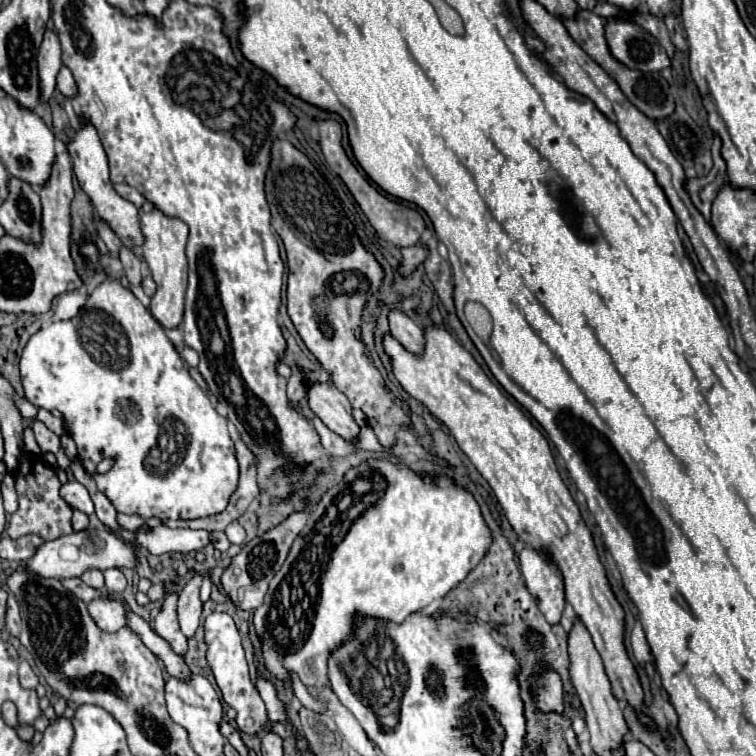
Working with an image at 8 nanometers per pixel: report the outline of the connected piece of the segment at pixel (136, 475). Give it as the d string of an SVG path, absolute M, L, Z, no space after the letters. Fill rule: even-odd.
M86 233L78 251L94 269L104 273L104 281L88 295L84 309L72 321L44 325L30 337L20 357L26 399L40 409L58 409L64 415L66 429L78 447L84 469L94 475L98 489L118 513L136 513L162 521L222 513L238 487L238 459L228 431L228 419L212 407L208 395L190 377L188 369L184 369L184 361L164 327L120 279L100 267L100 259L106 253L98 247L98 241ZM106 457L114 457L116 465L108 473L98 475L96 465Z

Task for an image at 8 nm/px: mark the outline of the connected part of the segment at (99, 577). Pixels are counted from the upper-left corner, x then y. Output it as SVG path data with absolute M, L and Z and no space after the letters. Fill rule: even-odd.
M90 569L82 575L82 581L94 589L104 589L104 575L100 569Z

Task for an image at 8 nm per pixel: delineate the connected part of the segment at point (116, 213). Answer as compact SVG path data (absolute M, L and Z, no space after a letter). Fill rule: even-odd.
M86 123L74 139L70 139L68 143L68 153L72 157L72 167L74 167L74 175L78 177L80 181L80 187L88 193L92 205L94 205L94 211L110 225L110 229L118 235L118 239L130 247L130 249L138 249L142 247L142 229L140 229L140 221L138 221L138 207L130 201L126 201L124 197L120 197L112 183L110 183L110 169L108 169L108 157L102 149L102 143L94 131L94 127L90 123Z

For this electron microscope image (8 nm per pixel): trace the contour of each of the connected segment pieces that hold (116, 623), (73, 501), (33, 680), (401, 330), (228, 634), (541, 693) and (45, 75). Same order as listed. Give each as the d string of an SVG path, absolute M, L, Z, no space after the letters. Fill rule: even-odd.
M98 597L88 603L88 611L102 631L118 631L126 627L126 603L122 597Z
M68 481L66 485L62 485L60 495L62 495L74 509L84 511L86 515L92 515L92 513L94 513L94 503L92 503L86 487L80 485L78 481Z
M26 659L20 661L20 685L26 689L36 689L36 685L38 685L38 677Z
M392 309L388 313L388 323L390 323L390 333L412 353L420 353L424 349L424 337L422 329L400 309Z
M214 611L206 617L204 621L204 629L206 629L206 661L216 677L216 683L222 691L224 701L236 709L236 725L242 733L246 735L260 735L268 723L268 715L266 715L266 707L264 701L260 697L260 693L256 691L252 679L250 679L250 667L246 663L244 657L244 649L242 649L242 639L240 633L232 621L232 617L228 613L222 611Z
M544 671L538 679L536 679L536 707L542 711L562 711L564 703L562 703L562 681L558 677L558 673L554 671Z
M46 29L44 41L42 41L40 53L38 53L40 97L42 97L44 103L48 103L48 99L52 97L52 93L56 89L56 75L58 75L60 67L62 67L62 61L60 61L60 41L58 41L54 31Z

